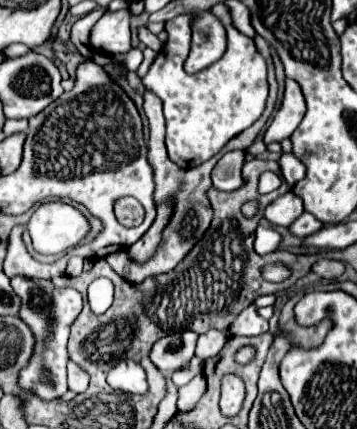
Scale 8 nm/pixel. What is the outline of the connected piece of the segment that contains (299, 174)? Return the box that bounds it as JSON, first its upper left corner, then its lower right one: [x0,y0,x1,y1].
[278,153,306,187]

